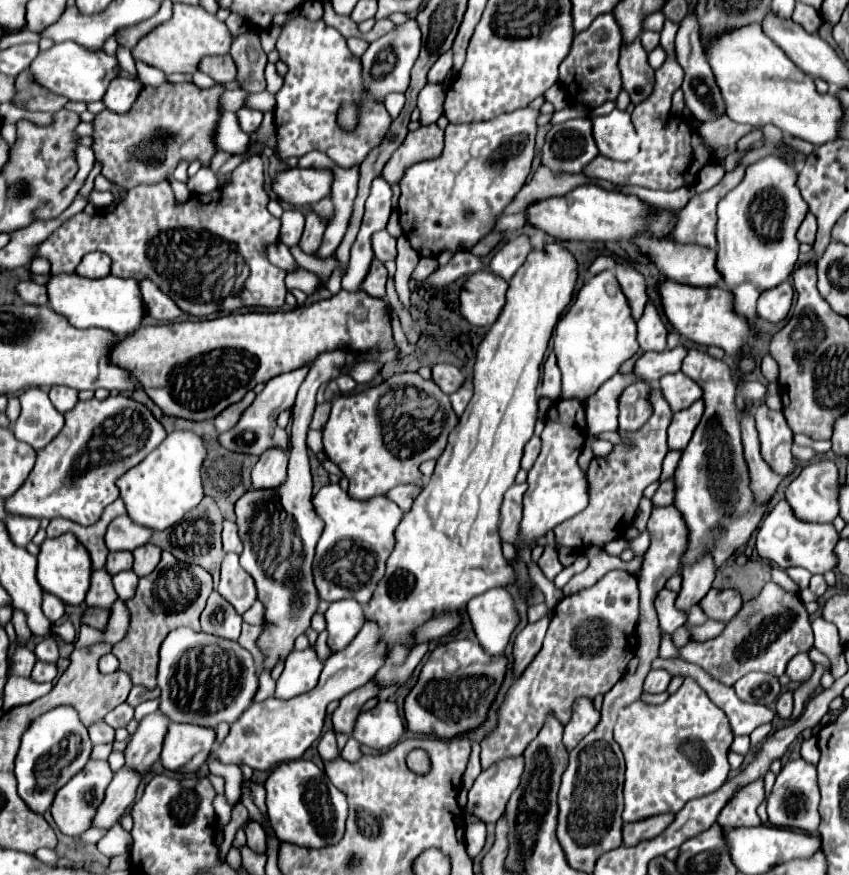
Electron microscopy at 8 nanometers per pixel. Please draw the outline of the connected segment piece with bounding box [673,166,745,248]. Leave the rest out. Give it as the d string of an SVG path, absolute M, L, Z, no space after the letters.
M743 166L735 168L733 172L727 172L717 186L701 194L695 194L681 210L679 222L673 232L673 240L677 244L697 244L705 248L715 248L717 246L717 240L715 240L717 204L731 188L735 188L741 182L743 174L745 174Z

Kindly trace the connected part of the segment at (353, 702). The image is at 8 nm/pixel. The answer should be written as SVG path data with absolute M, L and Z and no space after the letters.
M367 682L365 686L353 690L351 694L347 694L345 698L341 698L339 708L333 712L333 730L335 734L351 734L353 726L357 722L357 716L363 708L363 704L379 694L379 686Z

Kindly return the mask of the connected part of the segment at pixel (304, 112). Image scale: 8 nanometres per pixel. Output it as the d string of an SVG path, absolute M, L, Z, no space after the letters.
M305 16L293 18L283 28L277 40L277 52L289 66L275 104L275 130L281 158L299 158L307 152L319 150L341 168L359 166L369 150L381 144L381 138L385 138L391 126L385 106L371 100L365 102L359 128L353 134L343 132L337 126L337 110L341 100L365 100L361 88L361 60L349 52L345 38L337 30L329 28L323 18L309 20Z

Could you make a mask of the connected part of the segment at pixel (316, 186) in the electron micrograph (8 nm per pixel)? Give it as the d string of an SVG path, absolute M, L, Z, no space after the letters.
M289 168L277 174L273 190L281 202L291 206L313 204L331 192L333 170L323 168Z

